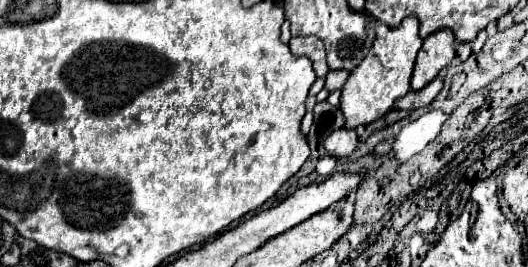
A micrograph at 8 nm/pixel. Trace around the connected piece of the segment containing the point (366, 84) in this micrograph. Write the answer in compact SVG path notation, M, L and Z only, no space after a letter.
M406 16L396 28L376 22L374 46L370 48L368 56L360 62L360 66L350 72L350 78L342 88L340 110L344 112L346 128L366 126L382 118L398 98L410 92L410 76L420 46L422 46L422 38L418 36L418 20L414 16Z

